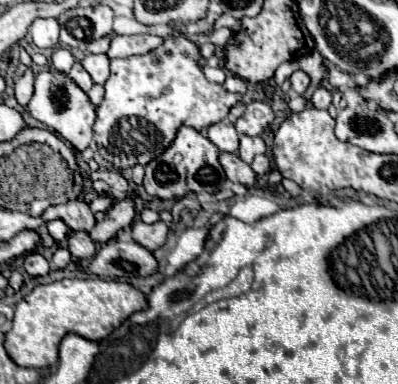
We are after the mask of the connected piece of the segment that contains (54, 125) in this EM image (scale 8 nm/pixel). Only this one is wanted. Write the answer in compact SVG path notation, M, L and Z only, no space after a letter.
M49 69L35 77L35 93L27 105L31 117L41 121L43 125L57 131L63 139L67 139L77 151L85 151L93 139L93 123L95 123L95 109L89 97L63 73Z

